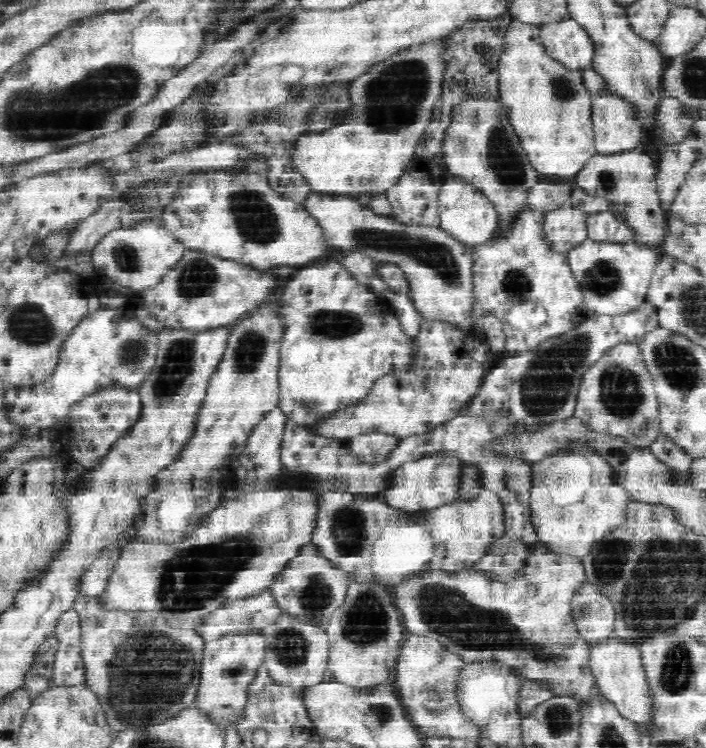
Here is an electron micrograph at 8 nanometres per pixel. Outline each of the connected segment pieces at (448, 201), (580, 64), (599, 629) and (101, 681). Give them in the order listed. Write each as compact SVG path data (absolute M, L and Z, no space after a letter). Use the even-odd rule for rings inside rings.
M449 177L442 185L439 194L439 217L441 229L468 247L476 247L492 240L502 226L501 216L494 202L483 191L458 177Z
M572 17L541 25L541 39L554 58L568 68L584 70L592 67L597 44L590 33Z
M586 582L573 598L573 617L578 630L591 644L612 638L615 634L615 608L610 600L594 586Z
M100 594L96 597L78 596L73 607L79 614L81 655L86 669L85 685L97 693L106 716L110 718L109 725L116 732L130 726L150 726L158 720L174 716L190 704L196 704L200 688L202 652L206 644L204 638L196 630L172 628L168 620L158 612L138 612L138 609L113 608L108 604L109 601Z

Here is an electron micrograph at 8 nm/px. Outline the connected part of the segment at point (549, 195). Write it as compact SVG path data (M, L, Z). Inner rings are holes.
M540 178L540 180L530 189L527 194L526 206L544 209L546 212L561 207L571 205L572 190L576 189L576 184L569 179L566 182L546 182L550 178Z

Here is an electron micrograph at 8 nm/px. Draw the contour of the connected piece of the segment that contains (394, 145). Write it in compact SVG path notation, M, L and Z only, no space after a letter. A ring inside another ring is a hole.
M440 41L407 47L386 61L374 64L368 72L352 80L346 96L353 102L353 109L339 127L322 134L308 132L300 137L294 160L297 169L308 176L306 180L314 191L324 194L382 194L398 182L406 172L406 166L413 160L419 136L422 136L426 124L433 118L432 108L438 100L444 70L443 59L439 54Z

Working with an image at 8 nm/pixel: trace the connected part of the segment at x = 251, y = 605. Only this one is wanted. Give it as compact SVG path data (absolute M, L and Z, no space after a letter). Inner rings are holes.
M266 588L258 596L226 603L218 612L213 612L214 616L206 617L206 624L202 624L198 632L202 632L206 640L214 640L214 636L238 628L266 628L282 613L273 589Z

